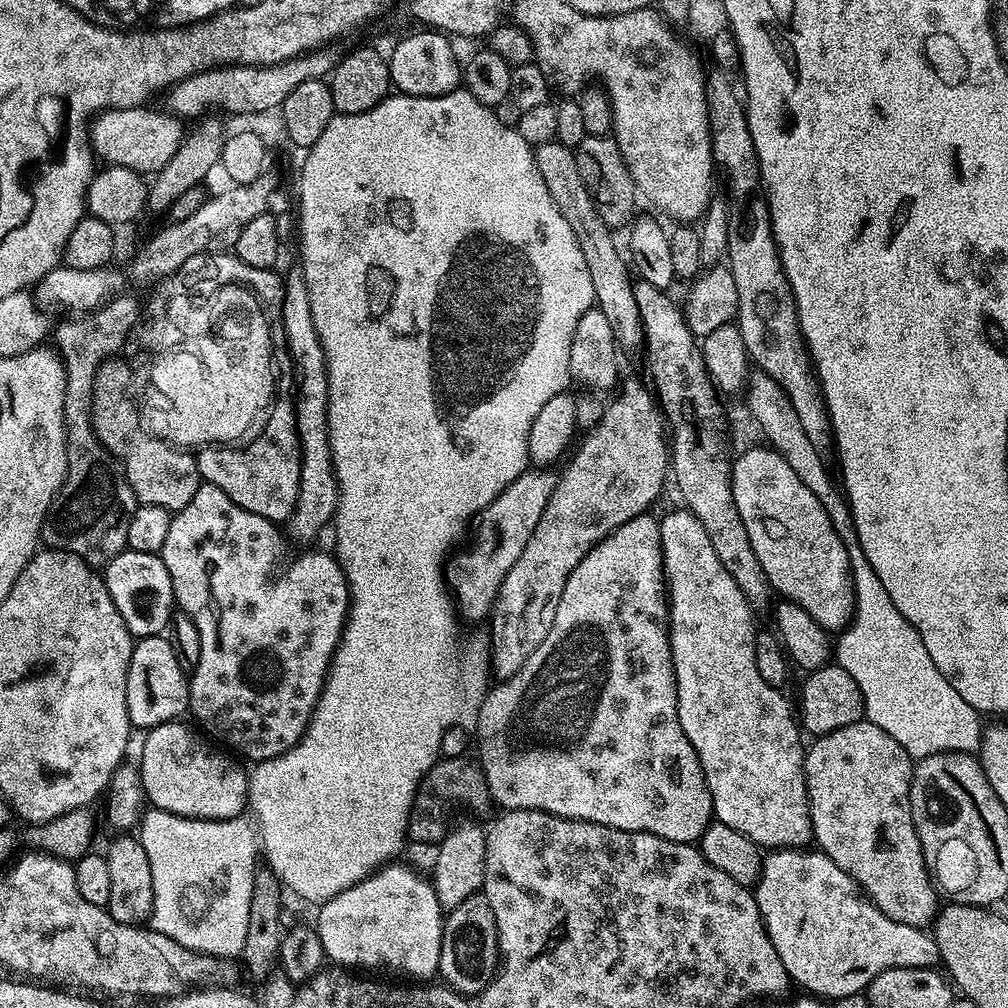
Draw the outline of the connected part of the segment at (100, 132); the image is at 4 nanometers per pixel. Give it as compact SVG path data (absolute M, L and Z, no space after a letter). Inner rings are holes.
M137 106L135 108L110 108L101 112L90 124L90 147L97 157L104 159L105 165L126 166L141 174L155 174L160 171L178 150L186 135L185 121L172 115L167 110L155 112L152 106Z

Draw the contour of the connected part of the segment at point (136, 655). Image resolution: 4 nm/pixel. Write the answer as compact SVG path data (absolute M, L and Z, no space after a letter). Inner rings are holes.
M167 635L141 636L132 645L130 670L126 678L126 706L128 707L128 721L133 729L151 730L160 724L166 724L177 719L180 711L188 708L189 677L182 666L178 666L178 658L172 649L172 641Z

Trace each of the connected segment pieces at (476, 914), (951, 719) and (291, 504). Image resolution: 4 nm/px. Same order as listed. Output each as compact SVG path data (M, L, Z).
M475 894L444 916L444 929L438 954L438 976L439 979L444 979L441 981L452 991L465 998L475 998L492 979L493 969L497 964L496 923L487 900Z
M858 538L842 540L842 546L846 546L846 554L850 562L850 574L852 575L853 606L852 619L834 640L834 660L839 664L854 682L860 691L860 697L864 703L863 715L874 726L886 730L894 742L898 742L907 750L909 756L919 758L929 756L935 752L967 752L975 753L980 747L982 735L981 713L970 707L966 698L946 682L946 678L934 666L926 646L922 646L922 638L914 626L906 617L902 616L902 610L890 602L890 594L886 594L886 586L882 586L878 574L874 574L874 566L866 562L866 554L858 542Z
M279 400L271 405L257 440L249 439L243 446L205 446L195 458L201 481L216 484L230 502L267 520L287 522L296 509L300 485L300 437L296 435L295 407Z

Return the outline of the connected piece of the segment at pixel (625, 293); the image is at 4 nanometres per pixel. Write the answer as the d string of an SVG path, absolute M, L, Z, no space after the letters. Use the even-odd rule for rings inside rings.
M547 140L535 145L536 169L542 174L542 182L546 182L546 190L550 190L550 198L554 198L556 211L562 214L566 222L570 222L572 236L578 238L580 258L586 262L588 282L595 307L606 314L606 322L610 322L610 330L614 334L617 345L621 349L639 349L644 342L642 320L638 314L638 304L634 302L633 275L623 251L616 249L613 229L608 227L596 209L590 190L578 170L575 151L561 144L559 140Z

